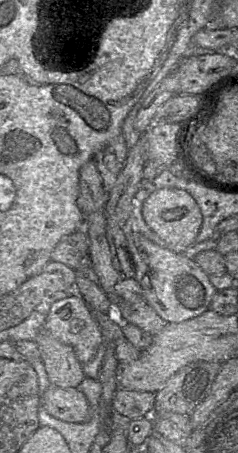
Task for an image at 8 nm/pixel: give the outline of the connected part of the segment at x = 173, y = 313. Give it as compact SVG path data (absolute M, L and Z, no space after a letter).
M133 210L131 217L124 224L123 232L125 233L128 247L133 257L135 267L134 279L139 283L146 303L167 323L183 322L197 317L210 309L211 301L218 290L210 282L209 275L199 267L194 259L189 259L183 253L176 253L160 247L142 233L133 231L132 224Z

